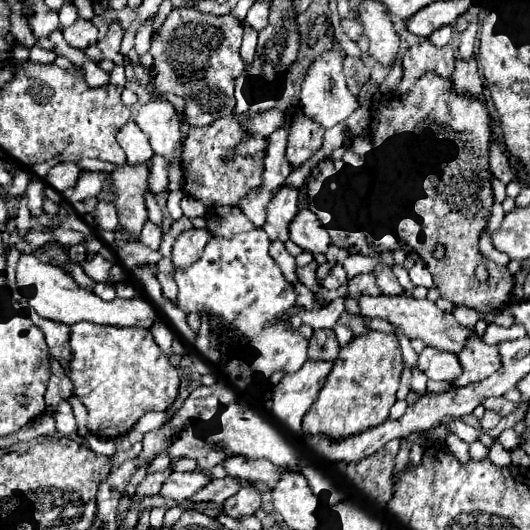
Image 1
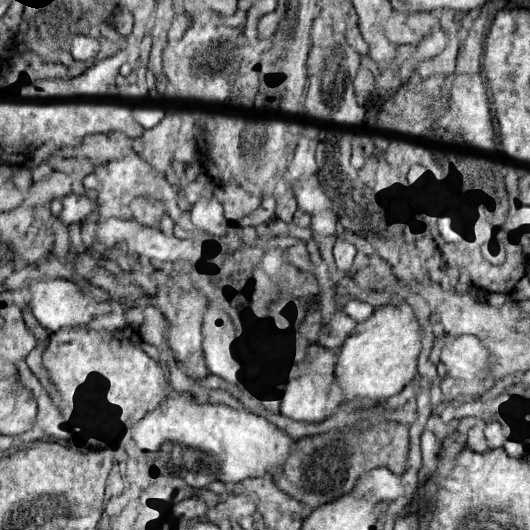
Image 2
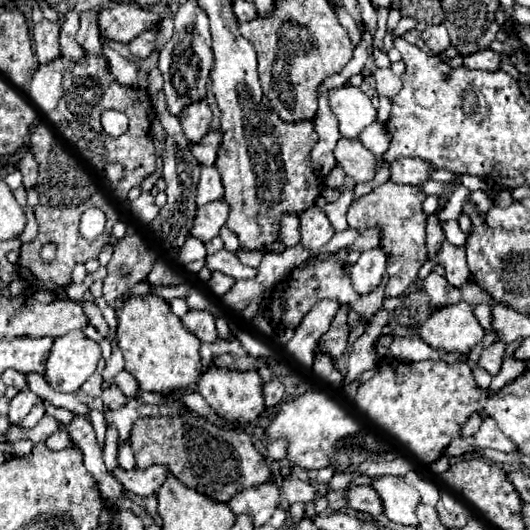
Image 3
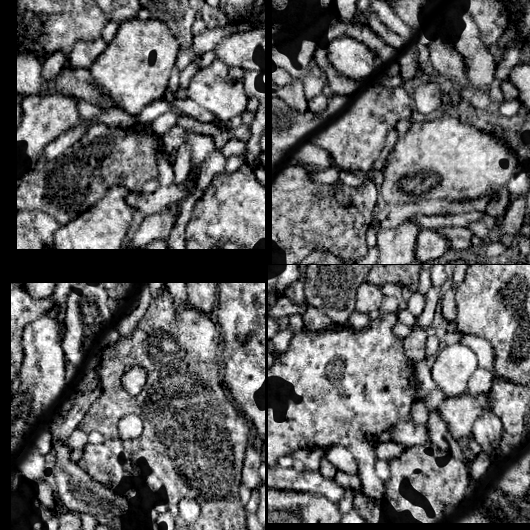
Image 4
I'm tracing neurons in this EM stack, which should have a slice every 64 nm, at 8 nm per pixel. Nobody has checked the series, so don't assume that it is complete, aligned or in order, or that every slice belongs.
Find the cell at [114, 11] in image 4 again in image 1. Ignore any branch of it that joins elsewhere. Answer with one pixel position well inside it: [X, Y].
[364, 284]

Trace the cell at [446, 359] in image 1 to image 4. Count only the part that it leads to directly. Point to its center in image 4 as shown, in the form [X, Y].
[218, 89]

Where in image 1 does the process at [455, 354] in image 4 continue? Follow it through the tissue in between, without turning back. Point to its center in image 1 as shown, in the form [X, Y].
[159, 120]

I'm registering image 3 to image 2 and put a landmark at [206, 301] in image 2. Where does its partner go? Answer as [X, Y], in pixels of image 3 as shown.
[310, 330]

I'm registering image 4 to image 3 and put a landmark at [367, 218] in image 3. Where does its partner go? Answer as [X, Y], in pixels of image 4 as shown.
[441, 484]

